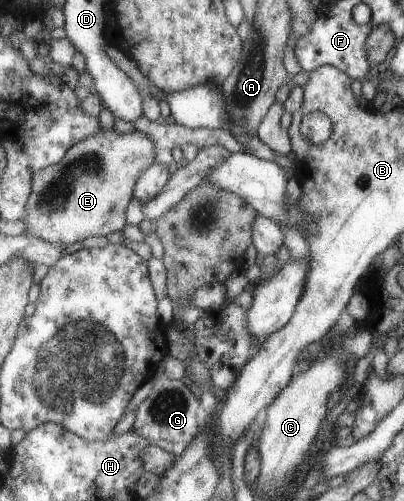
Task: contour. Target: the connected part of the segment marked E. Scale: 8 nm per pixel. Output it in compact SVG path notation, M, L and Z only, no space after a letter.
M102 128L98 134L78 142L58 164L38 171L33 176L33 190L26 206L26 235L38 236L52 244L74 244L92 236L110 236L128 225L126 208L132 202L138 179L154 164L156 144L149 135L135 130L120 133Z

